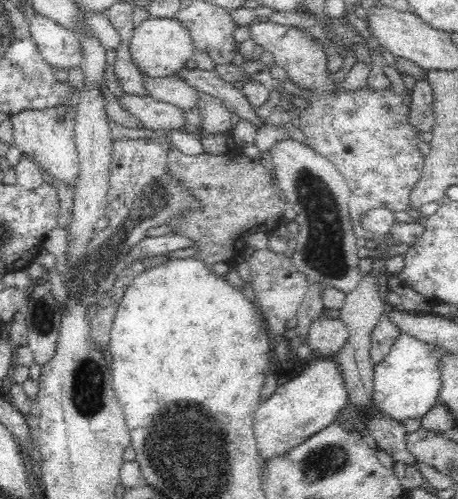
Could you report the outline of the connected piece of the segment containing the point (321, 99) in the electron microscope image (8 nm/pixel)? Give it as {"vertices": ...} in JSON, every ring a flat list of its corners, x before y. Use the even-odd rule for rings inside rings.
{"vertices":[[262,21,250,23,249,30,250,40,262,46,264,51,270,52,275,59,275,65,282,66,290,80,296,80,300,88,312,91,313,96,309,98,310,106,300,115,300,127,304,133,305,144,336,166,350,188,348,210,356,228,356,236,374,238,374,233,360,229,362,216,372,208,387,208,392,212,405,210,411,217,419,219,420,211,410,208,409,205,410,194,418,184,425,165,425,155,419,149,423,134,410,124,410,102,413,94,408,94,408,90,403,94,395,94,392,88,372,92,367,86,362,90,342,90,334,83,334,75,327,72,328,56,321,42,310,33,305,34,305,29]]}

